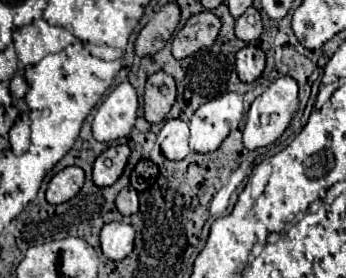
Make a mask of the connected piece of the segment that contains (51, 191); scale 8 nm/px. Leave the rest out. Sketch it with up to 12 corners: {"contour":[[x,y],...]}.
{"contour":[[68,166],[46,188],[50,204],[68,202],[84,184],[84,170]]}

